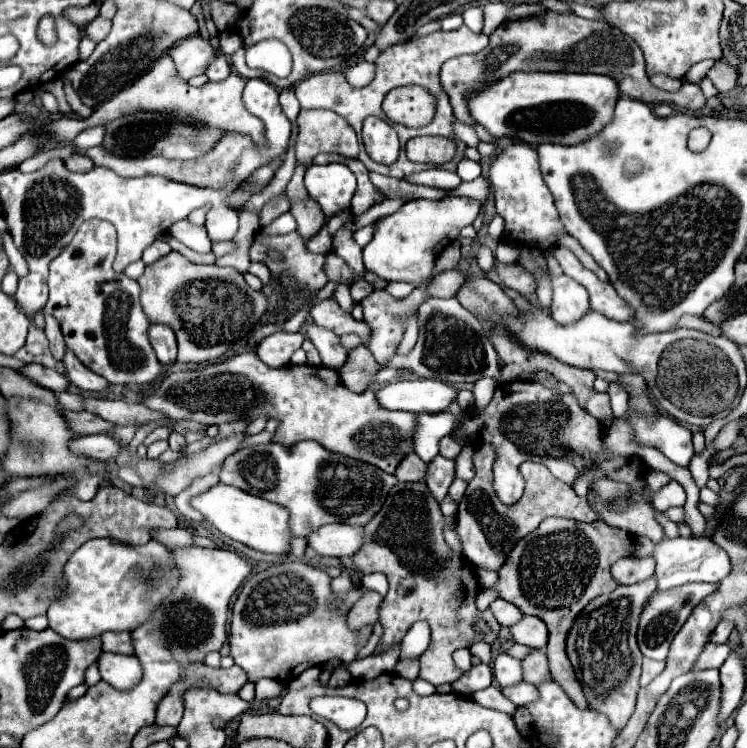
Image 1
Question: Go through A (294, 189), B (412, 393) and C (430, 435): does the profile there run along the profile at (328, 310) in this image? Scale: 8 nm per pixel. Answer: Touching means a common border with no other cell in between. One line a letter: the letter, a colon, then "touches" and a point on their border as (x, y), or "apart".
A: apart
B: apart
C: apart

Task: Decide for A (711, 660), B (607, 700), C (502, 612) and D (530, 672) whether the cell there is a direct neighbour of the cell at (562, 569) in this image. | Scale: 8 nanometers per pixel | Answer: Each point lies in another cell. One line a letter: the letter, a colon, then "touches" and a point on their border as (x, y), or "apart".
A: apart
B: touches (567, 654)
C: touches (512, 603)
D: touches (547, 661)

